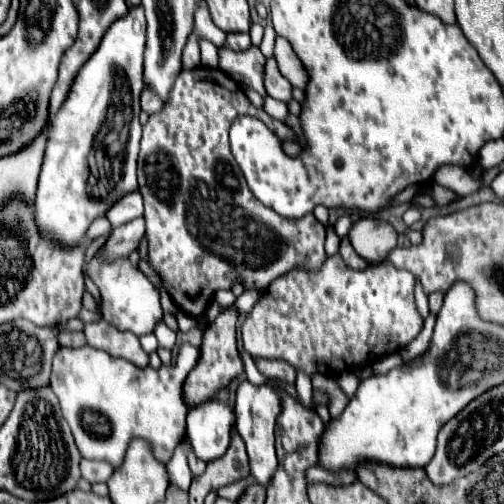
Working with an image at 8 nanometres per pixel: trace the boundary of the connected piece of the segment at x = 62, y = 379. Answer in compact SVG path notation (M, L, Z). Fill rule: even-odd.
M184 343L176 365L162 365L156 371L152 367L138 369L90 345L78 349L60 347L52 361L50 387L60 401L62 415L72 429L82 457L108 461L112 467L118 467L122 465L126 445L134 437L142 437L154 445L158 461L166 463L184 439L188 407L182 401L182 383L198 363L198 357L200 347Z

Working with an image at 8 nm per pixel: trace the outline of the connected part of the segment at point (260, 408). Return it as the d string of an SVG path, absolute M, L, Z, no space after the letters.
M242 381L236 391L234 409L236 409L236 417L238 417L238 433L244 439L246 453L250 459L250 473L258 479L260 485L266 487L270 477L274 475L274 469L278 467L278 461L274 455L274 427L276 427L276 419L282 411L282 399L268 385L256 387L250 381Z

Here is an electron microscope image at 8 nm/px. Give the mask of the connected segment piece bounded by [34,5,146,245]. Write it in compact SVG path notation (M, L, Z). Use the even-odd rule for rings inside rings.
M142 5L130 7L130 11L116 19L102 37L100 47L96 53L86 61L86 65L78 71L78 77L72 81L66 101L58 109L52 119L52 127L48 131L42 171L38 177L38 191L36 191L36 223L42 233L58 239L64 245L78 245L90 223L106 215L106 211L126 193L136 191L136 161L140 149L140 93L142 93L142 57L146 45L146 19ZM94 157L96 163L96 195L90 187L90 173Z

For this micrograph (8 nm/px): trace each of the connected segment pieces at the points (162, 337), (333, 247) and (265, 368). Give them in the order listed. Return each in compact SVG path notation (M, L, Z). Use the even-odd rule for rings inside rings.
M164 323L158 325L158 329L154 329L154 335L158 339L158 345L164 349L172 349L176 343L176 333L170 327L166 327Z
M326 227L326 257L332 257L338 253L338 237L334 233L334 227Z
M258 357L254 359L256 367L260 373L264 373L266 377L278 377L286 383L294 383L296 379L296 371L292 365L288 365L286 361L280 361L280 359L264 359L264 357Z

